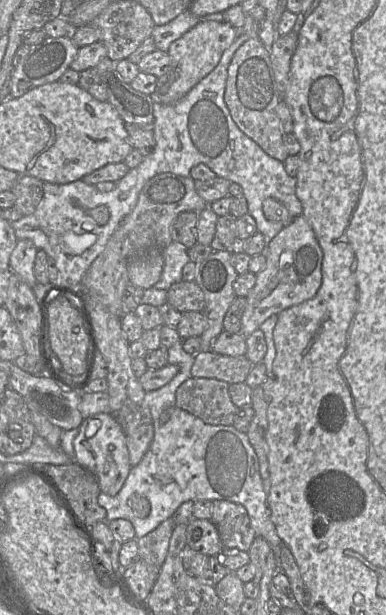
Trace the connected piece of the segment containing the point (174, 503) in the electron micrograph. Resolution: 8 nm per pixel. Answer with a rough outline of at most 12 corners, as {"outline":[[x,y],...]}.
{"outline":[[194,358],[146,392],[153,441],[119,493],[107,522],[138,539],[185,501],[245,507],[274,551],[259,460],[248,435],[176,405]]}

